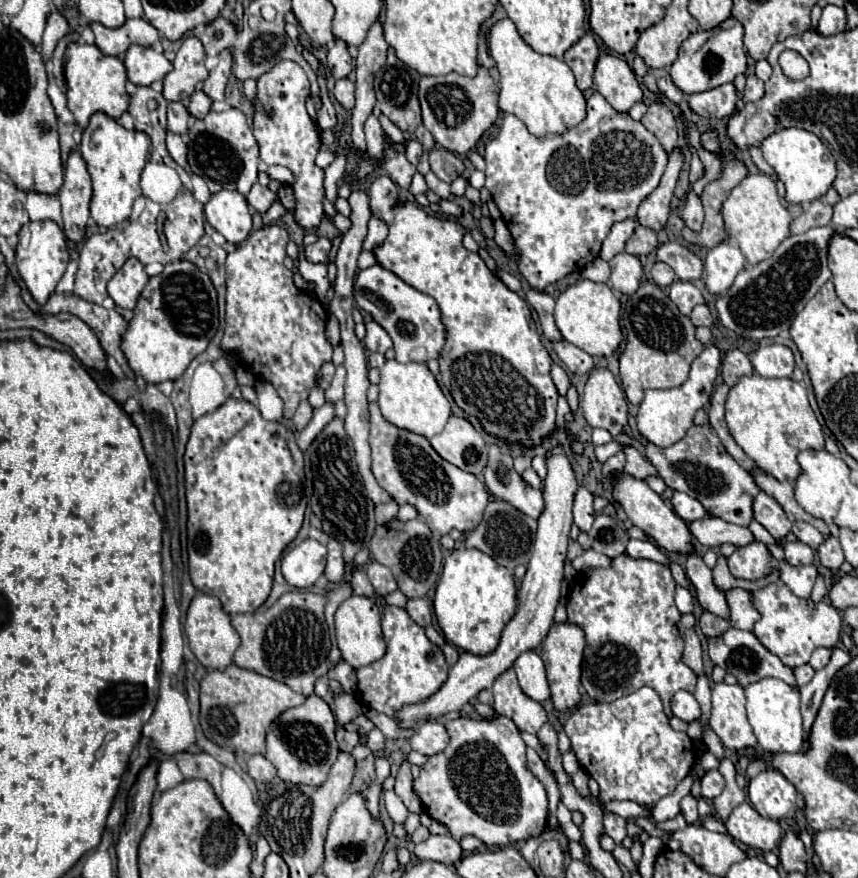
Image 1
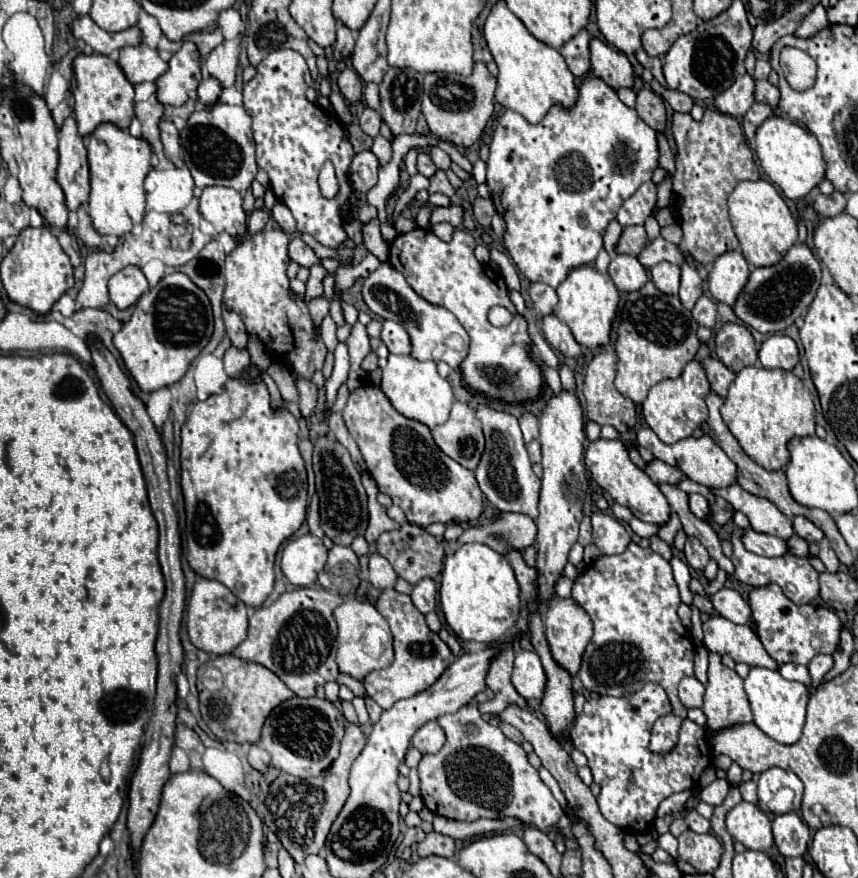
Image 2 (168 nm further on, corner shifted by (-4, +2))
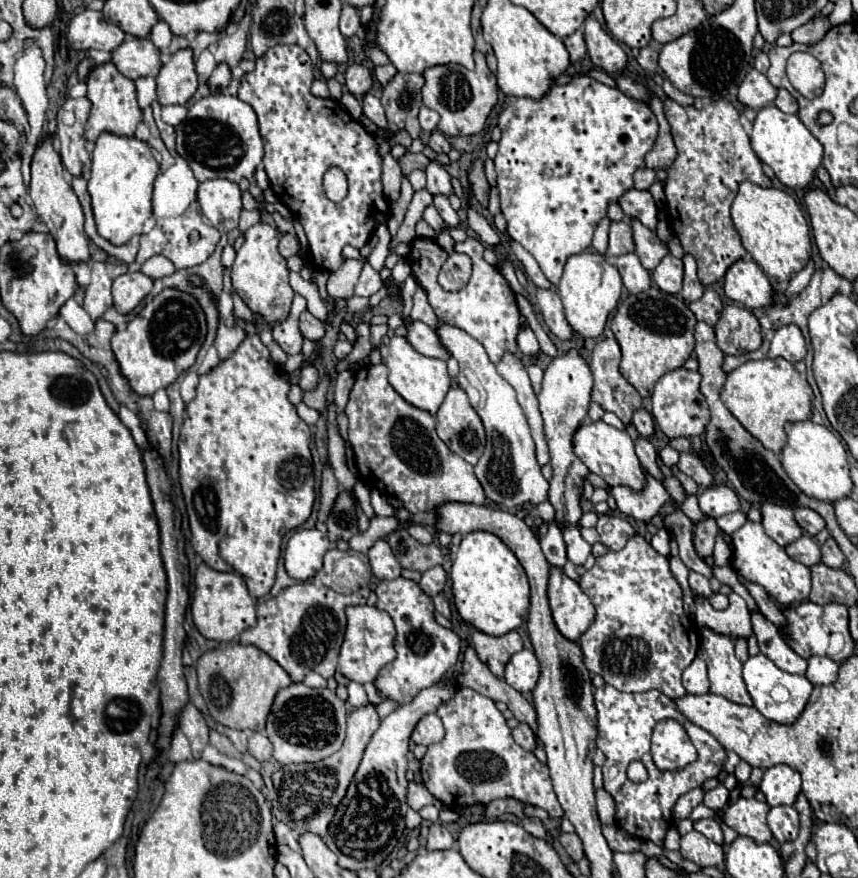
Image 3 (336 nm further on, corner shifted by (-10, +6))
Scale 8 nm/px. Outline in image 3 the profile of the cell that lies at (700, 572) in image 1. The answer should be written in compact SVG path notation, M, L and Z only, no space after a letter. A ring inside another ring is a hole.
M707 519L695 527L693 543L695 551L699 557L711 557L713 555L713 545L715 545L715 535L717 535L717 523L715 519Z

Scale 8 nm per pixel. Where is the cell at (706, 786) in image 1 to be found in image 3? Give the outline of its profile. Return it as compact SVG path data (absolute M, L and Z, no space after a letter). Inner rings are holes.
M721 783L721 785L717 785L715 789L711 789L711 791L707 791L707 793L705 793L703 803L705 803L707 807L711 807L711 809L719 811L719 809L723 809L723 807L725 807L727 799L729 799L729 789Z

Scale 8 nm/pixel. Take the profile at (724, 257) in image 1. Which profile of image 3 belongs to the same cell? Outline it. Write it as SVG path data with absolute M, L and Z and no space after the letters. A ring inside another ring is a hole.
M753 259L735 261L723 277L725 297L741 303L749 309L765 307L773 303L773 287L769 277Z

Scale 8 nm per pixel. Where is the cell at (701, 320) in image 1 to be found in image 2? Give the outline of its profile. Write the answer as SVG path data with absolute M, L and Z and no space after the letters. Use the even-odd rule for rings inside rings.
M699 297L699 301L695 303L695 307L691 309L691 315L693 319L703 325L703 327L709 327L713 329L715 323L717 323L717 303L711 299L711 297Z

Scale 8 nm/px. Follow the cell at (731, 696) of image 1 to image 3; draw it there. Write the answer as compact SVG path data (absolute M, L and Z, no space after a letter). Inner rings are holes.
M701 631L701 647L707 653L707 671L709 671L709 681L711 681L711 693L723 695L725 699L739 703L739 705L751 705L753 701L751 701L751 695L749 695L743 675L741 675L743 663L733 653L733 641L729 637L717 635L713 631Z

